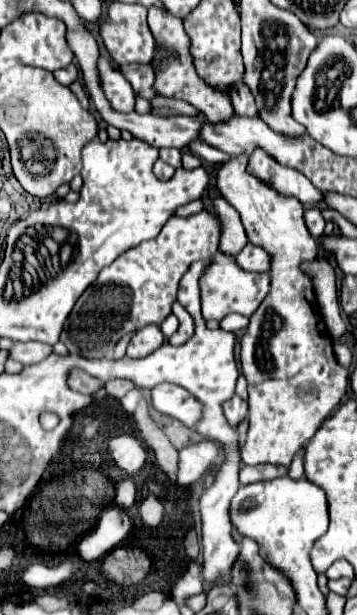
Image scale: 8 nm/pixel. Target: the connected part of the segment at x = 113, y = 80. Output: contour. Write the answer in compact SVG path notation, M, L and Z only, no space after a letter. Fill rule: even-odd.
M100 56L98 60L98 70L100 70L102 90L110 100L112 108L118 112L132 112L136 104L136 96L130 82L122 76L122 72L104 56Z

